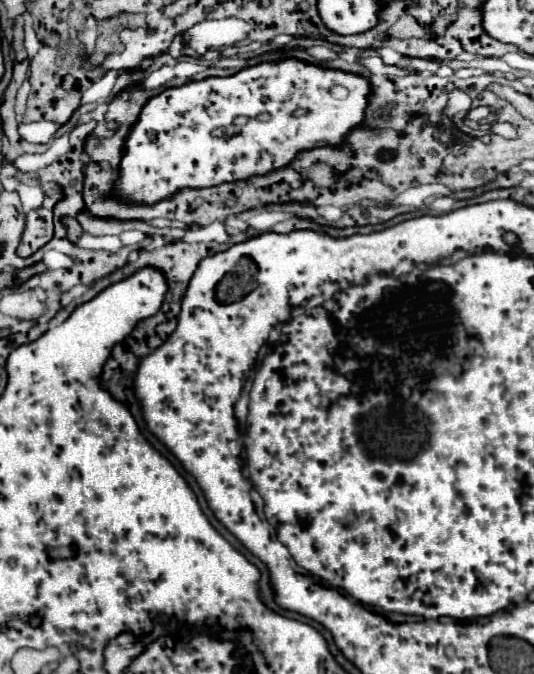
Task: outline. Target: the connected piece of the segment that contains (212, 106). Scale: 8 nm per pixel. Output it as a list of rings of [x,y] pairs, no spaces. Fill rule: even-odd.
[[[288,58],[282,62],[264,62],[252,68],[244,68],[228,78],[204,78],[198,82],[188,82],[178,88],[168,88],[162,94],[148,100],[144,106],[136,126],[126,138],[124,158],[120,162],[120,178],[116,182],[118,198],[136,198],[136,202],[160,202],[160,198],[168,198],[168,194],[176,194],[180,186],[218,186],[220,182],[236,182],[240,178],[250,178],[252,174],[268,174],[268,170],[278,170],[292,162],[292,158],[306,148],[314,146],[340,146],[340,142],[348,136],[348,130],[354,130],[364,120],[364,106],[368,106],[368,80],[356,74],[340,72],[340,70],[322,70],[312,64],[304,64],[300,60]]]

